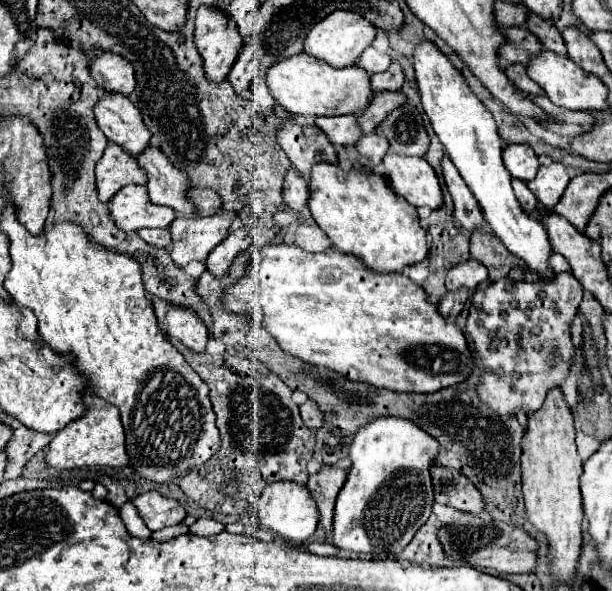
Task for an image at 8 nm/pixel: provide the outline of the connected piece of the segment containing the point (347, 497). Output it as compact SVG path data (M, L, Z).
M378 416L362 426L348 450L352 470L336 500L332 542L344 552L388 556L402 552L432 512L434 486L430 468L438 450L436 438L398 416Z

